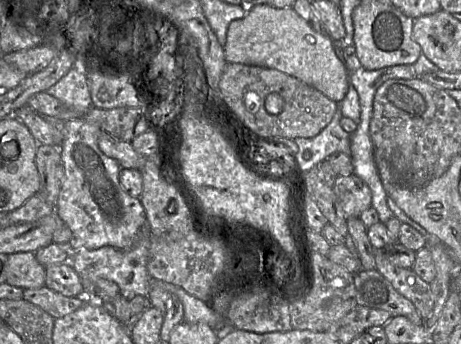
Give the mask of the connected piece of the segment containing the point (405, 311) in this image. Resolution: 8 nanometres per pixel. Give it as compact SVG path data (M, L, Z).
M360 269L354 274L358 306L385 310L391 316L405 316L416 325L425 324L414 304L401 295L376 269Z

